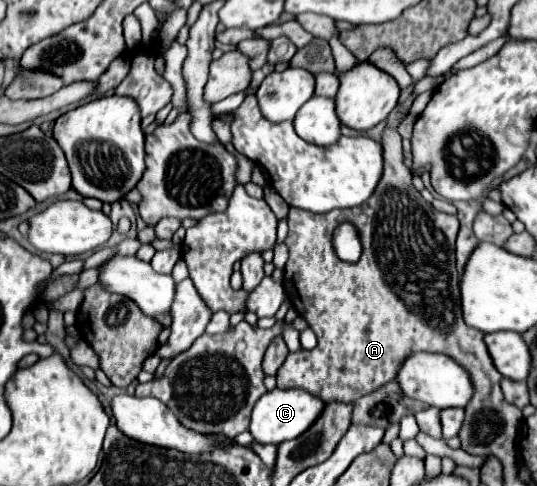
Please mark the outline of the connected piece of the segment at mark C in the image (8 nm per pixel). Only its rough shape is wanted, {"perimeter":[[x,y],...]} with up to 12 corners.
{"perimeter":[[274,388],[256,402],[250,434],[260,444],[300,436],[324,402]]}

